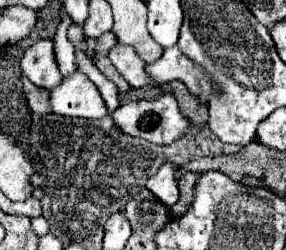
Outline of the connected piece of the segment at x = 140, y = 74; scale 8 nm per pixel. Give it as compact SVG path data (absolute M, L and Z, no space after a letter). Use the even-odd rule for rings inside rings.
M116 43L112 49L110 49L110 61L112 65L118 69L118 73L134 87L144 87L144 85L152 85L154 81L146 75L144 67L144 59L130 47L130 45L122 45L122 43Z

